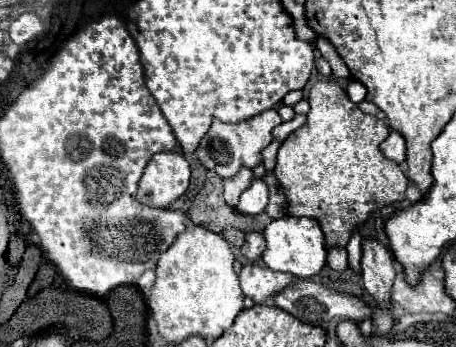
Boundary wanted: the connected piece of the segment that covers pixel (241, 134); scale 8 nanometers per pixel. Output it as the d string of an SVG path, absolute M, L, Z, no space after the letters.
M268 109L268 113L260 113L248 121L242 123L224 123L224 121L212 121L210 131L200 139L200 145L196 149L196 157L202 161L202 165L210 171L216 171L222 179L228 179L240 171L240 167L256 167L262 161L262 149L272 141L272 129L280 125L282 119L276 109Z

